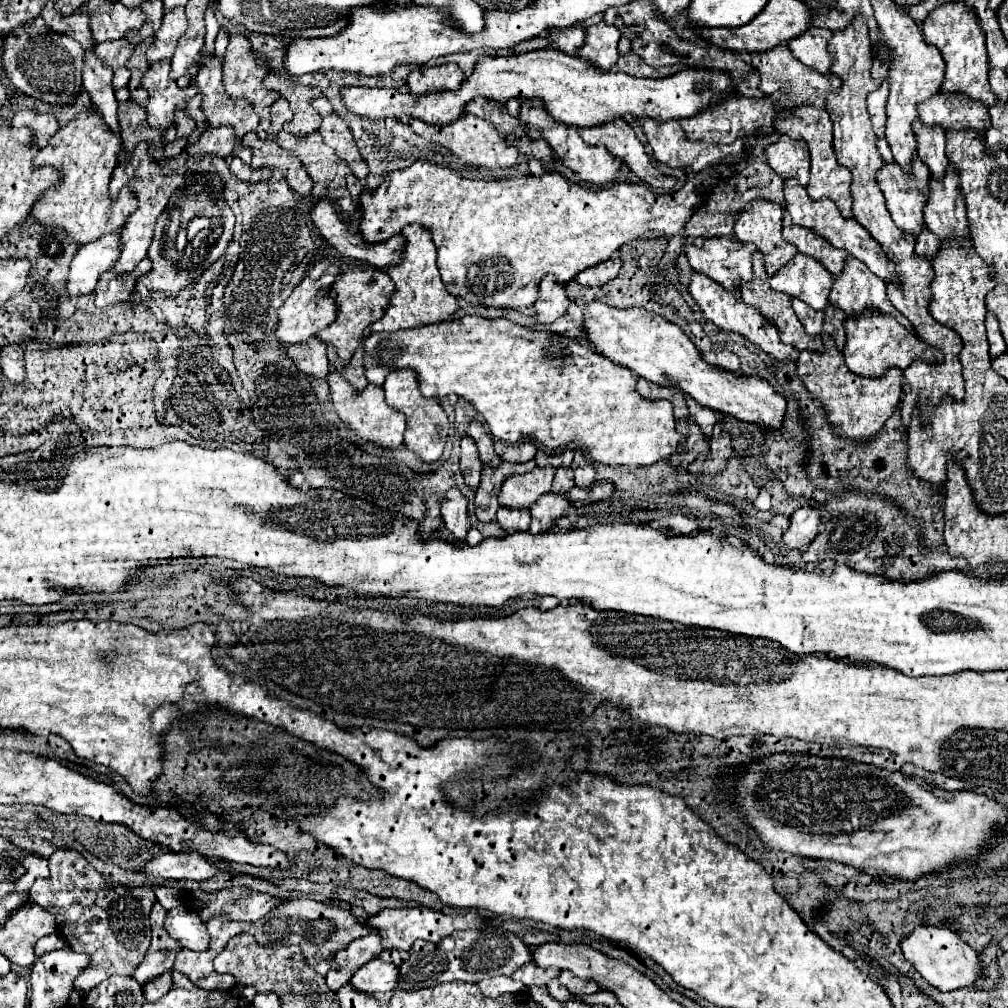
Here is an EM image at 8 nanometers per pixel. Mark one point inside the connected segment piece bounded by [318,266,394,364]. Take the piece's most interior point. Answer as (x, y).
(363, 294)

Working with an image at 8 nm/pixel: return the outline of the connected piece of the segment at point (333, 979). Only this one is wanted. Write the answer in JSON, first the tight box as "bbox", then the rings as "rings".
{"bbox":[326,932,382,992],"rings":[[[370,932],[358,940],[352,940],[348,944],[348,948],[336,952],[336,956],[330,964],[330,972],[326,974],[328,988],[332,992],[342,988],[350,980],[350,976],[362,964],[366,964],[366,960],[376,958],[380,952],[382,952],[382,944],[380,944],[380,936],[376,932]]]}

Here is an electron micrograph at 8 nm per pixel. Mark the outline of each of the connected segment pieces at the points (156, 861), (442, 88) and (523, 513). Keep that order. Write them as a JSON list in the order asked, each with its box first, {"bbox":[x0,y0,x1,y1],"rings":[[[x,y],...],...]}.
[{"bbox":[142,852,218,880],"rings":[[[162,852],[148,860],[142,868],[146,876],[160,876],[166,880],[208,880],[218,872],[206,858],[200,854],[182,854],[182,852]]]},{"bbox":[408,64,464,96],"rings":[[[456,64],[434,66],[428,70],[412,70],[408,76],[408,88],[414,96],[456,92],[464,80],[462,70]]]},{"bbox":[496,508,528,532],"rings":[[[500,508],[496,514],[496,522],[506,532],[528,532],[528,510],[516,510],[516,508]]]}]

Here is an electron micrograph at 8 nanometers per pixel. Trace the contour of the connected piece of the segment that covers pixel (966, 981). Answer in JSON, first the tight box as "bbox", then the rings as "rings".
{"bbox":[900,926,986,992],"rings":[[[920,926],[916,928],[908,938],[900,942],[904,958],[940,992],[950,992],[966,986],[976,986],[980,980],[986,980],[984,964],[978,958],[978,954],[960,940],[960,936],[948,928],[932,928],[932,926]]]}

